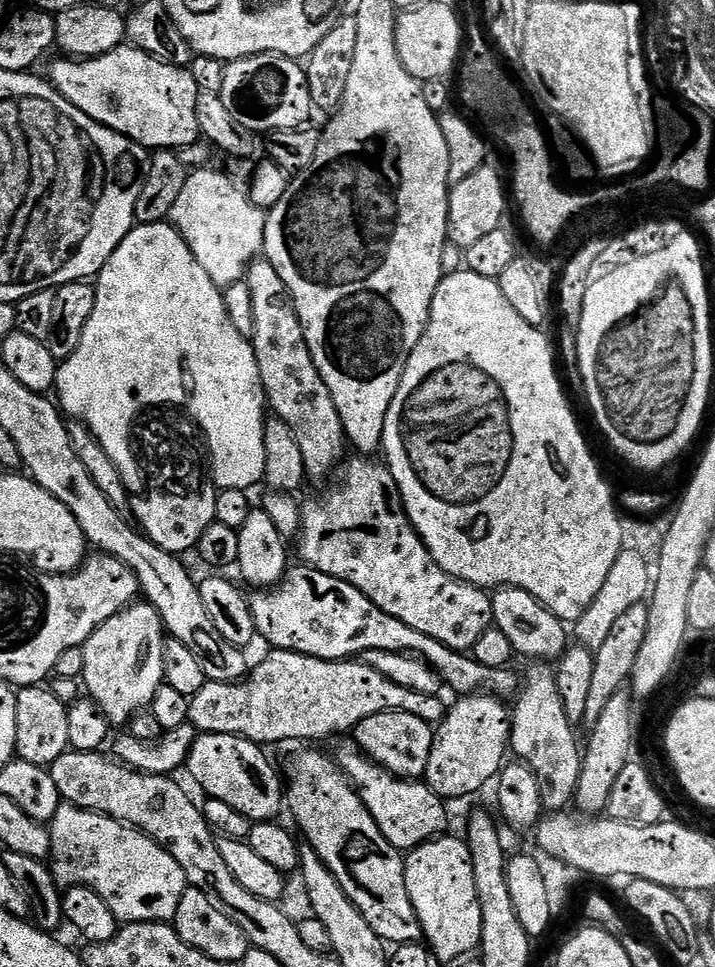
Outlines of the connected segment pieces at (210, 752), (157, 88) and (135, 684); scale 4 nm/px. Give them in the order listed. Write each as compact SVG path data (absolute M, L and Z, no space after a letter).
M206 732L197 735L188 755L186 772L205 792L205 797L226 802L226 806L234 806L234 810L248 820L276 820L280 808L282 812L282 776L276 773L275 766L268 761L264 752L267 751L261 745L241 736Z
M121 46L112 52L107 52L101 56L95 56L93 60L81 60L72 58L59 58L52 64L52 76L50 75L50 83L62 98L69 100L75 108L82 110L82 114L86 114L94 122L98 122L102 126L106 126L110 130L114 130L118 134L122 134L126 138L130 138L141 149L152 148L151 150L179 150L184 147L197 143L201 139L200 127L198 126L198 98L201 90L194 82L191 71L188 68L175 68L166 62L156 60L150 54L146 54L142 50L131 46Z
M133 602L114 618L102 622L92 637L82 645L86 654L86 666L82 677L87 695L102 710L109 725L127 725L138 712L151 705L164 683L164 624L147 602Z

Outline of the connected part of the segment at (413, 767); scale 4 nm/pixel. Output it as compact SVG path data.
M383 712L366 718L354 729L354 743L363 755L385 772L405 780L416 780L423 777L426 762L430 762L433 735L433 725L422 718L414 718L414 714Z

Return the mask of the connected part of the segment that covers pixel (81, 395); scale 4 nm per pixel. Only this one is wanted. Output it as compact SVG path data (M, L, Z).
M168 222L136 224L132 232L126 234L126 238L122 238L118 250L114 250L114 254L110 254L110 258L104 264L104 269L95 277L94 287L96 290L94 314L90 314L90 322L86 322L86 330L82 330L78 350L74 350L74 354L70 354L70 358L57 367L54 392L55 395L60 395L59 407L71 419L81 420L92 431L94 438L98 438L98 442L102 442L102 450L106 450L106 454L110 454L114 466L118 466L118 474L122 474L122 482L131 485L134 480L133 460L129 453L132 432L129 420L132 420L132 412L136 412L136 408L140 408L140 404L148 404L152 400L177 400L180 404L188 404L188 408L192 408L192 412L196 412L196 416L200 416L200 424L204 424L204 428L208 428L208 436L212 436L208 448L216 448L220 489L243 488L252 490L256 483L260 484L264 479L264 471L266 470L266 451L263 446L266 401L262 378L258 374L258 358L252 349L251 339L238 334L234 322L230 322L230 314L226 314L221 285L215 284L210 278L210 274L206 274L206 270L202 270L202 266L198 266L198 258L194 258L190 246L186 246L180 231L173 228Z

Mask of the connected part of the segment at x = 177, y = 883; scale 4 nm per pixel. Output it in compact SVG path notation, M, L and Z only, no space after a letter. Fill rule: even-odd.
M67 802L54 814L50 831L50 867L57 884L81 884L94 890L124 924L175 921L178 902L190 886L188 879L176 859L145 832Z

